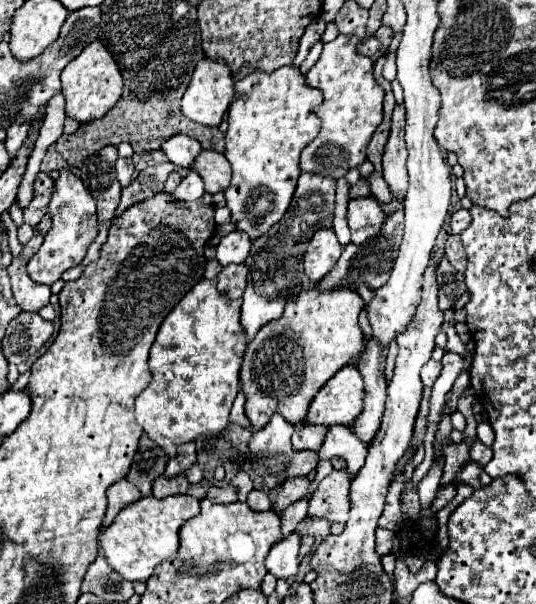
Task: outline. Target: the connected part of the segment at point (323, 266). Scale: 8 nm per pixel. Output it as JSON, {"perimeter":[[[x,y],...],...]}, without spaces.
{"perimeter":[[[332,228],[316,230],[308,244],[308,250],[304,254],[306,276],[312,282],[320,282],[336,266],[340,252],[342,252],[342,244],[338,242]]]}

